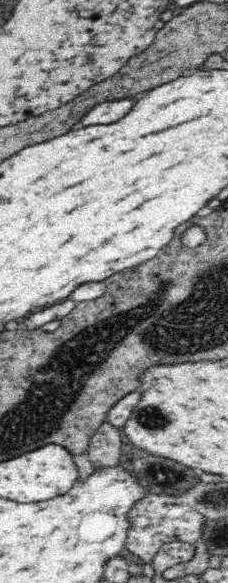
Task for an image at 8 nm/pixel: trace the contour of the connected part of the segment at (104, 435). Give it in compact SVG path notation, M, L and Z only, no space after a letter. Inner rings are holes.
M107 418L90 437L86 450L91 464L97 469L103 466L117 466L121 457L121 447L121 433Z

